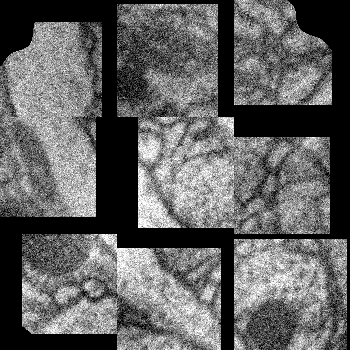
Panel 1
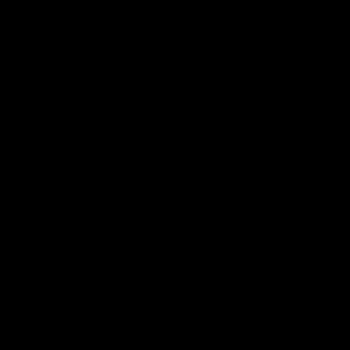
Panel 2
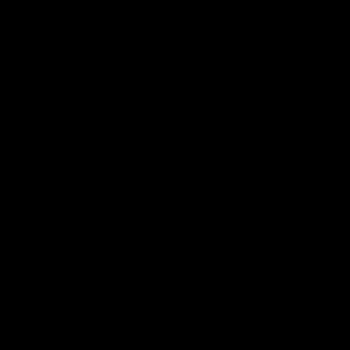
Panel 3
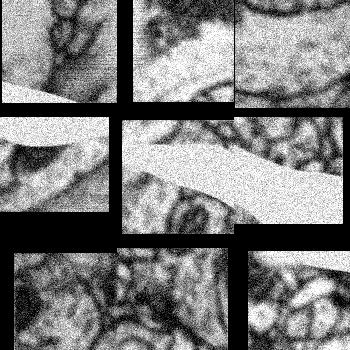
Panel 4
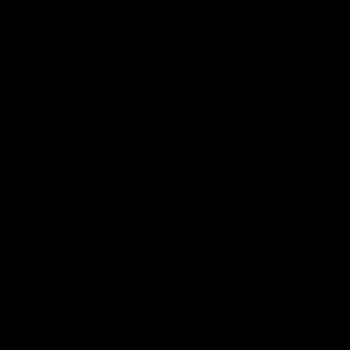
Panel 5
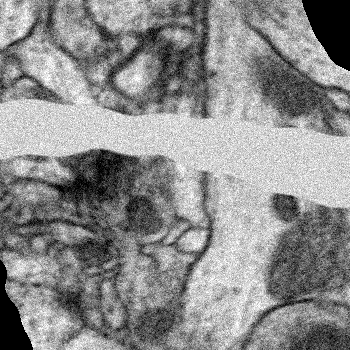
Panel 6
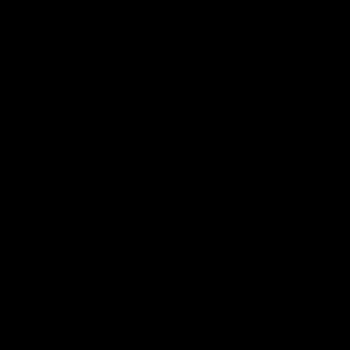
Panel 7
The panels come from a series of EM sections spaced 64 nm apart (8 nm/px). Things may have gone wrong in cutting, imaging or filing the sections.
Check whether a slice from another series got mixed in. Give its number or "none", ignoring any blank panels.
none

